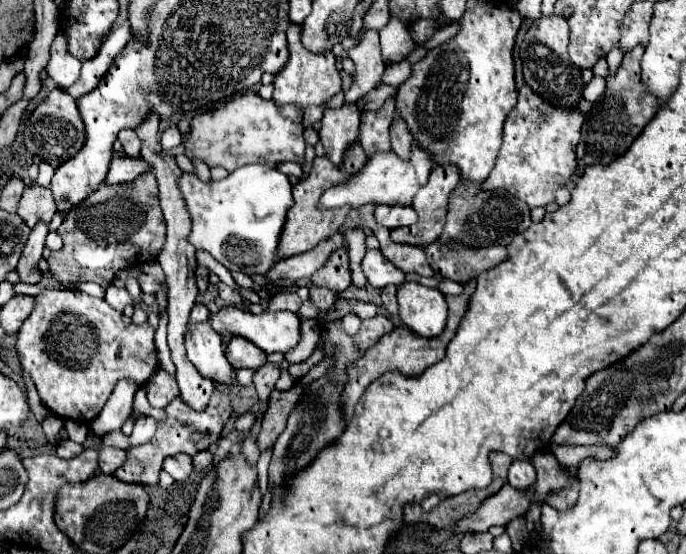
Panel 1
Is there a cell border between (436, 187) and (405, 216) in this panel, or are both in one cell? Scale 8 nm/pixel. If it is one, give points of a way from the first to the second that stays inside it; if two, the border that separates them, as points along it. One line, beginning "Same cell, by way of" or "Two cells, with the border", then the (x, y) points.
Two cells, with the border (391, 230), (412, 226), (413, 224), (416, 224), (418, 222), (417, 211), (413, 208), (412, 205)

